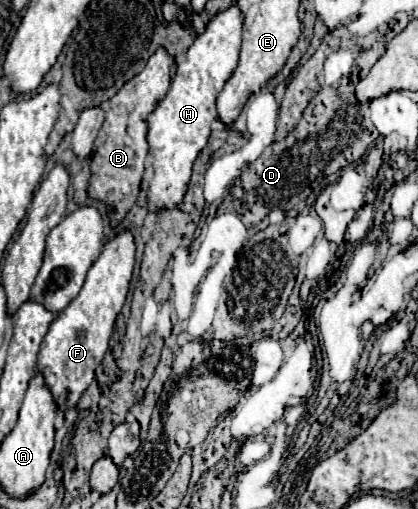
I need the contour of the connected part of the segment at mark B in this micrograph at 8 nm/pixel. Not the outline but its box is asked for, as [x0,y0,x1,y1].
[88,49,174,225]

